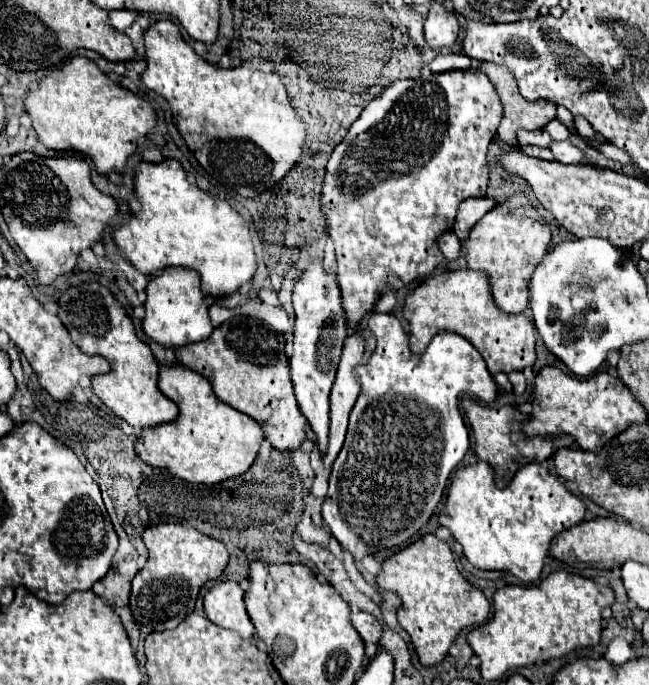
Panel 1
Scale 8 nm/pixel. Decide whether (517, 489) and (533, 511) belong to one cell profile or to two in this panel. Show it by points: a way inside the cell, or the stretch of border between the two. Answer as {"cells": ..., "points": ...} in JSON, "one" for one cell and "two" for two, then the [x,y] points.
{"cells":"one","points":[[531,480],[541,486],[543,505]]}

